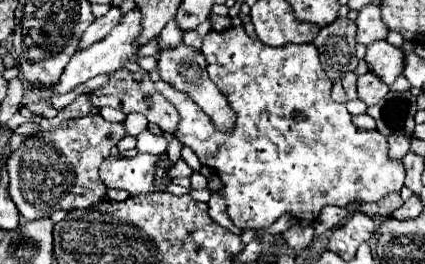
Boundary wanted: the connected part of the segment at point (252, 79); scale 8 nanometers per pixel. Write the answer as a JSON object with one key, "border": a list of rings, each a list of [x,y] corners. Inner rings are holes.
{"border":[[[237,25],[227,31],[207,33],[203,37],[201,51],[207,59],[209,79],[221,89],[229,101],[229,107],[237,115],[231,131],[219,131],[213,127],[213,121],[205,117],[197,104],[169,83],[159,79],[155,87],[179,111],[179,141],[191,147],[199,161],[213,167],[223,181],[221,193],[227,197],[227,213],[235,227],[263,229],[273,225],[283,213],[291,213],[297,219],[315,221],[321,207],[325,205],[345,207],[353,201],[379,201],[387,193],[399,191],[403,187],[405,171],[401,161],[389,161],[387,139],[379,131],[365,131],[355,127],[347,107],[331,99],[331,81],[321,67],[319,51],[315,45],[305,43],[271,47],[261,43],[257,37],[249,37],[245,27]],[[295,111],[303,113],[307,119],[295,123],[291,119]]]}

